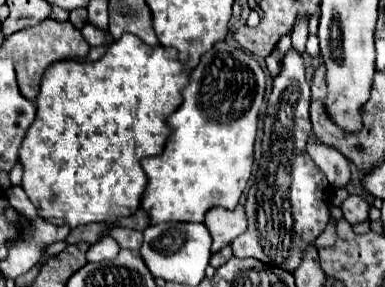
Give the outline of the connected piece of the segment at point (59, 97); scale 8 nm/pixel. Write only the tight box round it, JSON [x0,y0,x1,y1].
[19,33,187,229]

